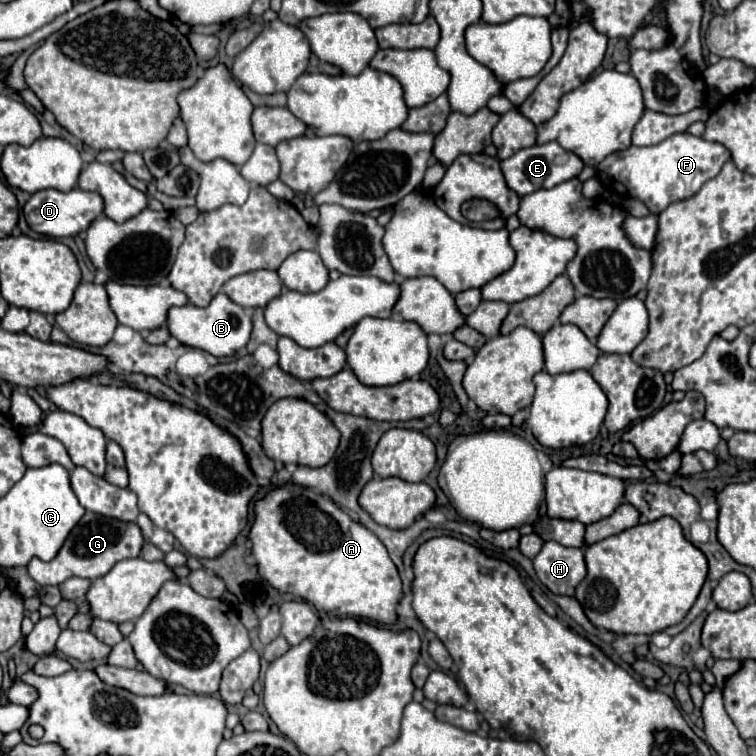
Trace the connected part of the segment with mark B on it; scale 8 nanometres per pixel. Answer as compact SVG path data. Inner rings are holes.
M219 293L207 307L195 307L193 303L187 303L183 307L171 307L169 319L167 319L169 331L173 337L177 337L187 347L203 349L215 357L233 357L249 343L251 337L251 317L245 313L245 309L237 303L233 303L225 293Z

